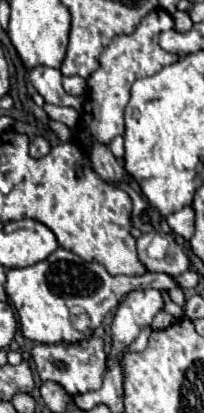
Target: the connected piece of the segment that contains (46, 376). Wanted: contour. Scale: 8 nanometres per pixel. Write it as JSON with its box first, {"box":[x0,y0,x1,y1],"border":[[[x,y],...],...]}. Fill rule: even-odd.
{"box":[33,338,105,396],"border":[[[89,338],[87,342],[69,348],[69,344],[37,344],[33,348],[33,362],[41,380],[53,380],[65,388],[69,396],[99,390],[105,374],[105,344],[101,338]]]}

